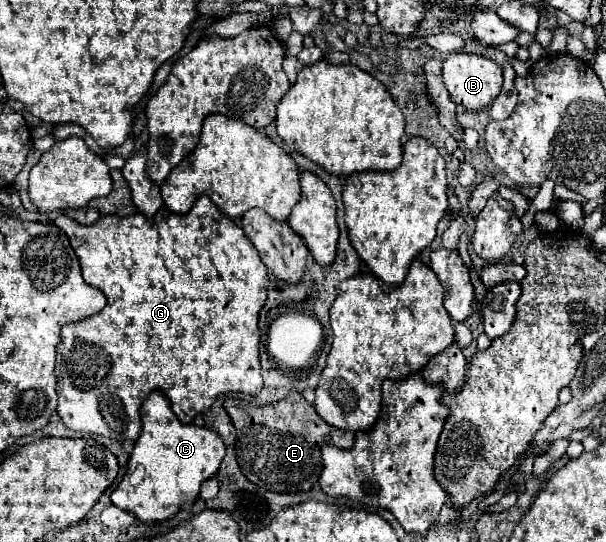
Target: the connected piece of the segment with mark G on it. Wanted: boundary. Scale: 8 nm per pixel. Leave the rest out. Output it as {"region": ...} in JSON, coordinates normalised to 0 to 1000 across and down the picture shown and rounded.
{"region":[[[332,360],[322,371],[322,378],[312,386],[312,393],[305,393],[305,397],[279,393],[272,386],[259,389],[259,397],[249,408],[243,408],[239,397],[233,397],[233,393],[223,393],[223,397],[203,400],[203,404],[190,404],[186,397],[170,397],[167,408],[153,411],[150,419],[134,419],[130,411],[120,411],[120,404],[114,404],[111,397],[97,397],[87,411],[111,430],[117,456],[130,474],[140,522],[167,533],[177,544],[177,566],[170,574],[163,574],[160,581],[153,581],[147,589],[114,596],[101,607],[104,614],[101,614],[101,629],[94,637],[94,673],[91,673],[94,732],[97,732],[94,762],[114,792],[147,799],[147,803],[170,803],[170,806],[180,806],[190,814],[223,814],[233,799],[229,755],[249,721],[269,721],[276,729],[276,736],[282,740],[285,762],[295,769],[295,777],[315,780],[322,766],[342,758],[351,747],[351,740],[361,725],[398,721],[398,725],[424,729],[434,718],[434,696],[431,696],[431,673],[427,673],[424,585],[427,585],[427,570],[434,566],[434,559],[441,552],[441,522],[444,522],[441,496],[431,485],[417,448],[411,448],[411,437],[404,434],[404,426],[398,426],[398,419],[391,419],[391,411],[384,404],[368,400],[342,360]]]}

